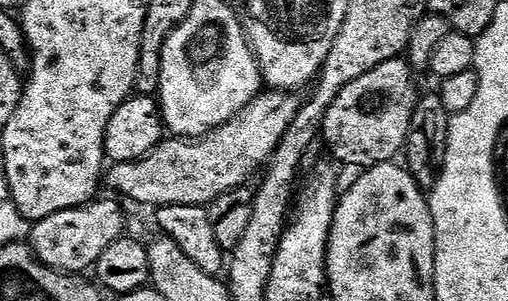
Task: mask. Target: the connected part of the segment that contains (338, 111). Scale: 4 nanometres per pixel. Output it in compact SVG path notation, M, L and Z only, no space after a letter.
M406 59L381 62L381 66L369 70L369 74L361 74L357 82L349 82L337 94L323 119L321 140L341 163L352 164L355 170L366 170L392 163L395 155L406 149L415 105L421 99L421 92L415 89L414 74Z

